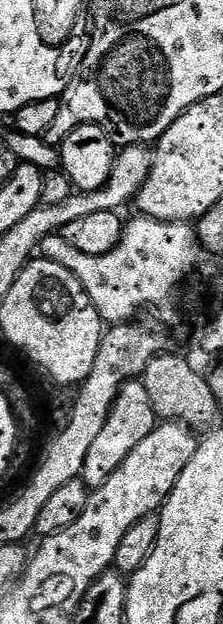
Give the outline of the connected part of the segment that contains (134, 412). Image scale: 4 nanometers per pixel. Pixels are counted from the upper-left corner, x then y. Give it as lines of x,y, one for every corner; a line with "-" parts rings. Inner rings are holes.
142,380
127,381
120,387
117,399
111,408
105,427
101,427
101,435
97,435
89,452
85,454
85,467
83,468
82,480
88,489
99,489
129,459
129,454
137,448
137,443
143,442
156,427
157,418
153,411
153,403
149,403
149,395
145,391

